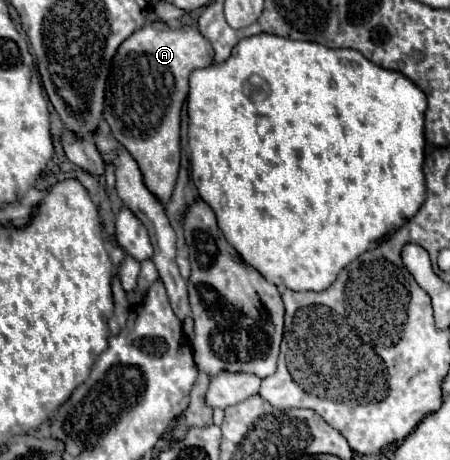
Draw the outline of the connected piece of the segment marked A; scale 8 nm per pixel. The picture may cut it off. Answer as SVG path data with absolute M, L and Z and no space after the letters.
M146 23L138 31L134 31L116 51L112 59L110 77L106 81L104 93L104 111L102 119L108 123L114 139L136 159L142 179L146 179L146 187L158 195L158 201L166 205L170 201L172 189L176 185L178 167L180 167L180 111L182 103L188 95L188 75L194 69L206 67L212 63L214 51L208 39L204 39L192 27L180 29L156 29L154 25Z

